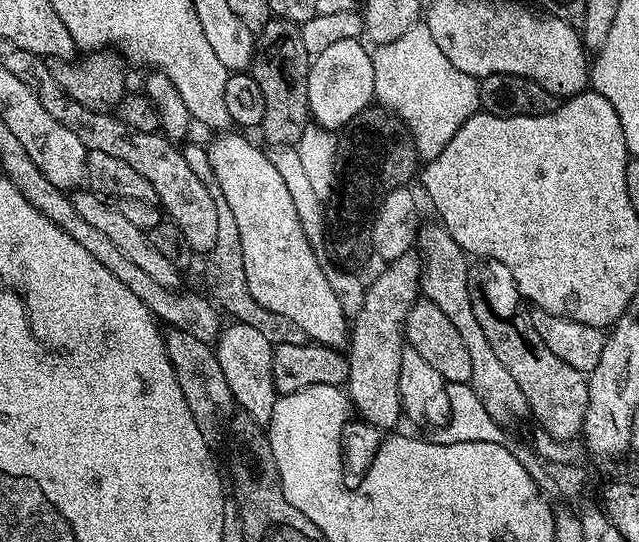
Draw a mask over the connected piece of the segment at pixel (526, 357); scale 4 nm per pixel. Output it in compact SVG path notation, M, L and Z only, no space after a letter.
M478 266L471 267L468 274L468 294L472 298L476 322L480 322L480 330L484 330L492 350L496 350L496 358L500 358L508 374L516 378L516 386L520 386L524 394L529 415L534 415L538 419L537 427L552 438L577 441L582 435L584 414L588 410L587 377L580 370L572 370L568 362L556 358L556 354L552 354L552 350L548 350L548 346L540 342L540 334L536 334L525 315L501 316L490 305L490 296L478 281L481 276Z

